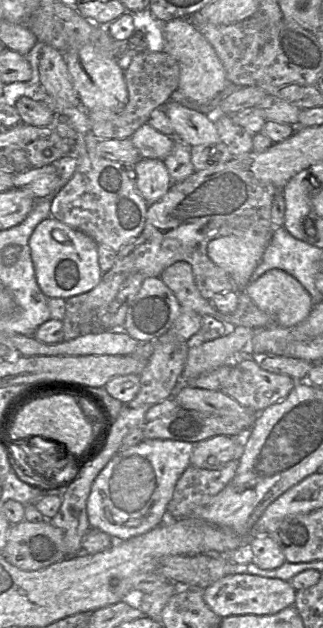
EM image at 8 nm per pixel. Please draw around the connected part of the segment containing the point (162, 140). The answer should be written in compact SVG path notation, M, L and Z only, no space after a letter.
M143 124L130 137L142 158L164 160L171 152L175 138L164 135L151 125Z

